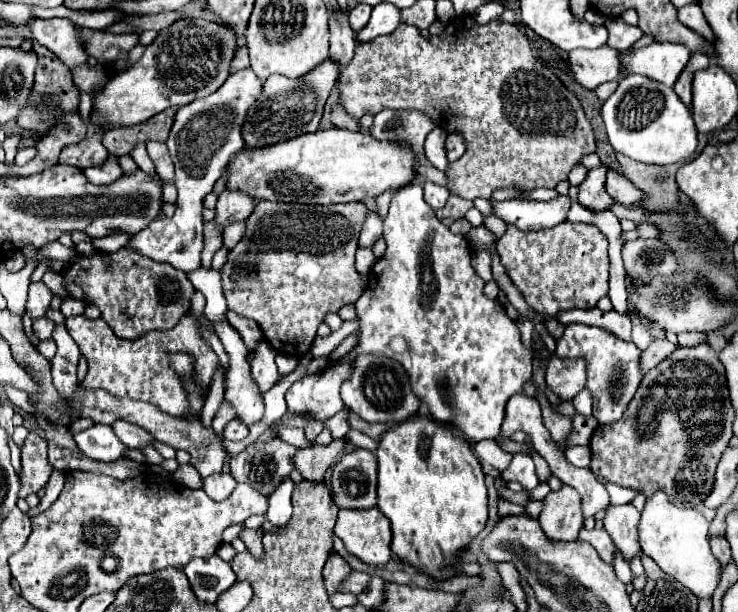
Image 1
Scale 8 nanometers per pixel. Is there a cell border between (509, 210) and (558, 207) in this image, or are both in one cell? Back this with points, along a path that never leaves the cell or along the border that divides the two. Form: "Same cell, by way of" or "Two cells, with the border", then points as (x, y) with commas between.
Same cell, by way of (533, 215)

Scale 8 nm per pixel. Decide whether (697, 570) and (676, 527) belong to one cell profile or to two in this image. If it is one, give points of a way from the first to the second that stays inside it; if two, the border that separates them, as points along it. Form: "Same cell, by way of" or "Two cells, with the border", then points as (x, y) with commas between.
Same cell, by way of (682, 549)

